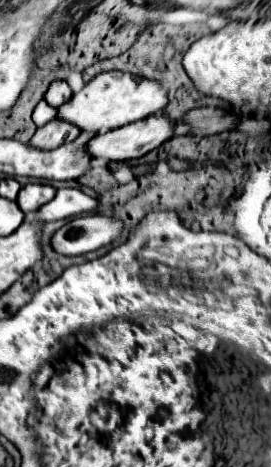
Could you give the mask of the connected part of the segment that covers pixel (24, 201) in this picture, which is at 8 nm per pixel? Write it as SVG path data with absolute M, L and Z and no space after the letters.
M28 183L26 187L20 189L16 203L24 213L34 213L38 211L44 203L54 199L56 189L50 185L40 185L40 183Z

